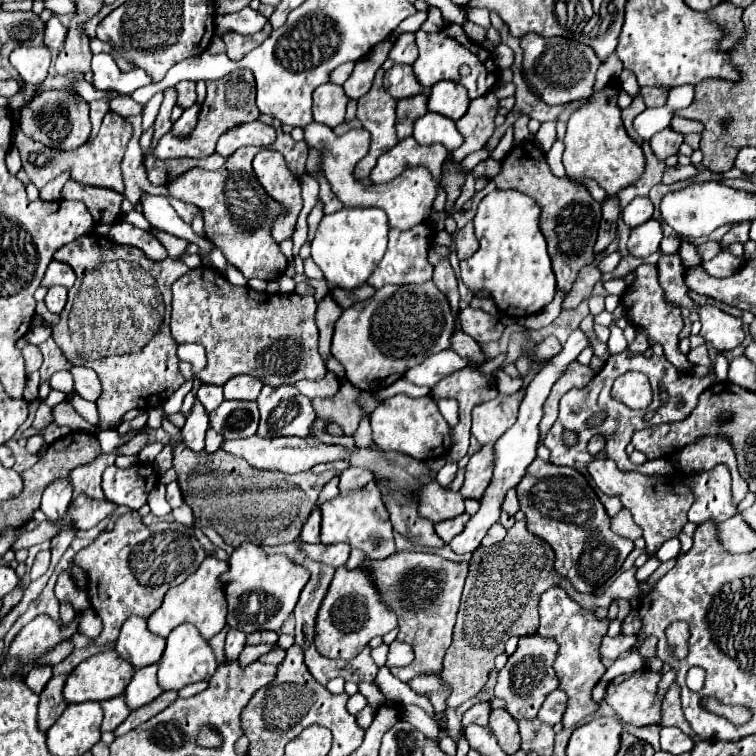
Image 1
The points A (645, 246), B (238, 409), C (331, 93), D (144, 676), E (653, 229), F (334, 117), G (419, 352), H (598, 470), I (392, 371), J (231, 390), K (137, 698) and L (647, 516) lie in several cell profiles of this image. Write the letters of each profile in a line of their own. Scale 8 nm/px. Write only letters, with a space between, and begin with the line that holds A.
A E
B
C F
D K
G I
H L
J

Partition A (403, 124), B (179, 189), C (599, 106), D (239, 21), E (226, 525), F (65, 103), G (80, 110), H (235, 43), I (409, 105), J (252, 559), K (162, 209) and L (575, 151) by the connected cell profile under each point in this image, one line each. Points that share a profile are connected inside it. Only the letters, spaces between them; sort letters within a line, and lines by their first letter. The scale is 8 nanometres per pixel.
A I
B
C L
D
E
F G
H
J
K

